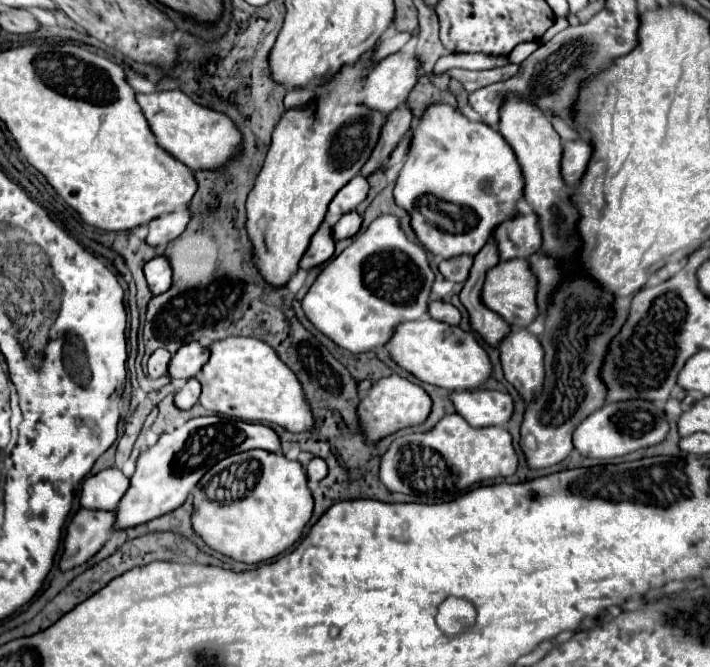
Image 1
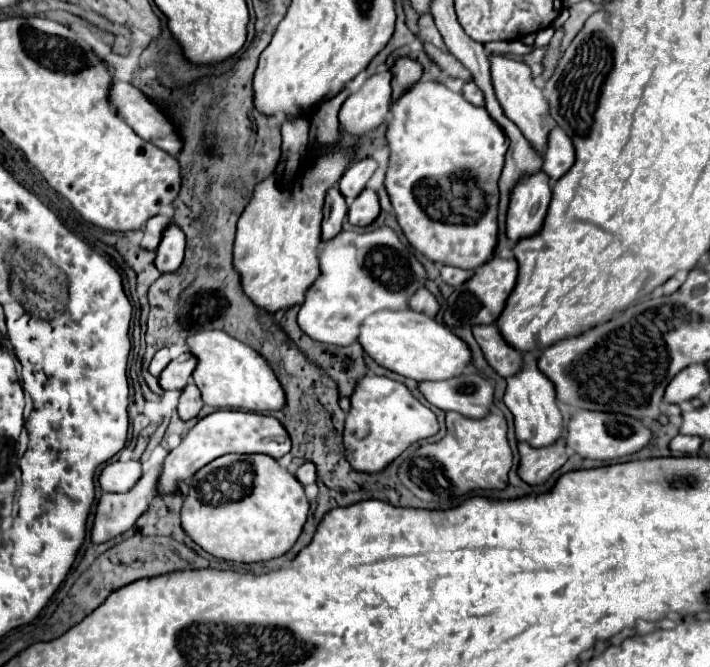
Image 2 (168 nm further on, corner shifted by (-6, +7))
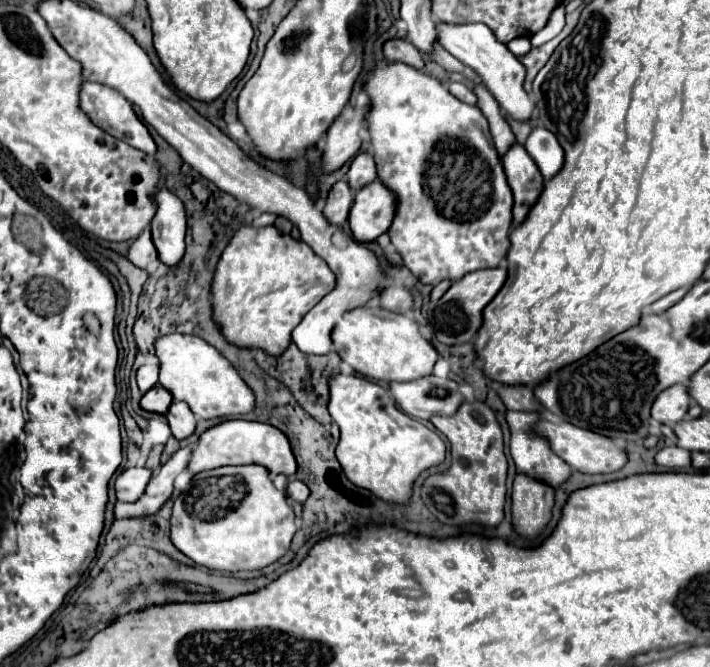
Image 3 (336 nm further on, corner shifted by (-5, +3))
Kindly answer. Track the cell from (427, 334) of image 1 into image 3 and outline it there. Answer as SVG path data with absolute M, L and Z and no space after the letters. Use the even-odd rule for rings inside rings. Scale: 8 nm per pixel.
M373 304L347 310L335 324L331 332L331 342L339 358L357 374L385 382L401 382L429 376L439 358L437 350L421 336L419 326L411 316L395 314Z

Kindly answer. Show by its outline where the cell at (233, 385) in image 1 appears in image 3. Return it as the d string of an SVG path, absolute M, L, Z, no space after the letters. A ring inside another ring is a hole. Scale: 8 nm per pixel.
M167 334L155 340L155 356L159 360L159 386L163 386L171 396L173 402L187 402L191 412L197 418L211 420L211 418L225 418L247 414L255 406L255 396L239 378L237 370L229 366L213 346L203 342L197 336L187 334Z

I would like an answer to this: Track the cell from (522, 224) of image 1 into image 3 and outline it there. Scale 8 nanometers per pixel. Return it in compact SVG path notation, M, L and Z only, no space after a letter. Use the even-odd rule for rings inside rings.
M513 144L501 156L501 162L515 198L513 218L515 218L515 224L519 224L537 202L543 190L543 178L537 170L537 164L521 144Z

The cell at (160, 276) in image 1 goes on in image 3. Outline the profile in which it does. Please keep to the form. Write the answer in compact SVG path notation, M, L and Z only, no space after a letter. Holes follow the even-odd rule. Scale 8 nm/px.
M161 184L153 194L157 212L151 220L153 244L157 246L159 260L167 266L175 266L185 254L185 206L183 202Z

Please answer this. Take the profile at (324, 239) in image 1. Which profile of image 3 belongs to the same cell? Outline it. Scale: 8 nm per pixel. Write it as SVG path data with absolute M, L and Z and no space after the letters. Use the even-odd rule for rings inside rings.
M339 180L331 190L329 190L329 196L327 196L327 204L325 204L325 216L329 218L329 222L333 224L343 224L349 216L349 210L351 210L351 204L353 204L353 194L351 194L351 188L345 180Z

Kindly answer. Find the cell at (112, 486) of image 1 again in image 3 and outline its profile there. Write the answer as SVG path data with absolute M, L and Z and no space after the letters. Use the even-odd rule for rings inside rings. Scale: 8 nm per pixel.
M129 468L115 480L115 492L121 502L137 502L151 480L153 472L149 468Z

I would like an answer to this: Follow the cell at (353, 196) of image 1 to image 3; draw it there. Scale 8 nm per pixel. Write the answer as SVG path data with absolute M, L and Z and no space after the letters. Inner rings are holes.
M361 152L353 158L351 166L349 166L349 186L355 192L359 192L365 184L377 180L377 168L375 168L375 162L373 162L373 156L369 152Z

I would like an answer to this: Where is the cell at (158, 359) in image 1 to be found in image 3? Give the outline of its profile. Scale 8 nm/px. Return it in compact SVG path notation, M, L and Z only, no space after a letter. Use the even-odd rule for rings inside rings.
M145 364L137 370L137 386L145 394L157 384L157 364Z

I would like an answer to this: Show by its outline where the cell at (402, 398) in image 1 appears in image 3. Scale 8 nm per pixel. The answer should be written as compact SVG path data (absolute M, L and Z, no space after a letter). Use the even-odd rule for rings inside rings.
M329 376L327 410L341 430L337 460L347 480L357 488L369 490L373 496L377 494L377 498L385 502L409 502L413 494L411 488L419 474L445 460L445 444L439 434L423 426L419 420L401 414L401 410L397 410L397 406L387 398L387 390L363 376Z

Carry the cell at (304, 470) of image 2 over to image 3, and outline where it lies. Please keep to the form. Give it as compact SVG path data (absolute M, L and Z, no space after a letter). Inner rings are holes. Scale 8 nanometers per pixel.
M291 480L285 494L287 494L287 498L291 498L291 500L305 502L307 496L309 496L309 488L307 488L303 482L299 482L299 480Z

